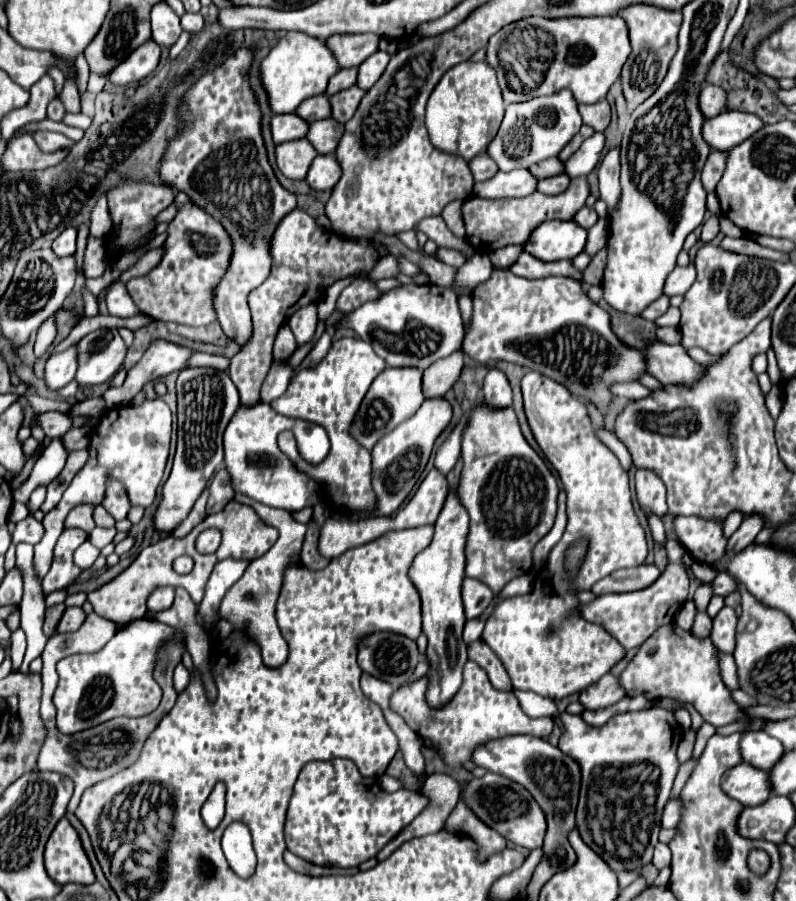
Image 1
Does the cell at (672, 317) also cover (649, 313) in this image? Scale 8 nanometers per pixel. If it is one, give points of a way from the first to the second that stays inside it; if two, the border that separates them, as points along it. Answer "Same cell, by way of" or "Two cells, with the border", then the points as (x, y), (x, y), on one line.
Two cells, with the border (654, 321), (657, 320), (660, 316), (662, 316), (662, 314), (665, 314), (668, 311), (668, 308), (671, 307)

